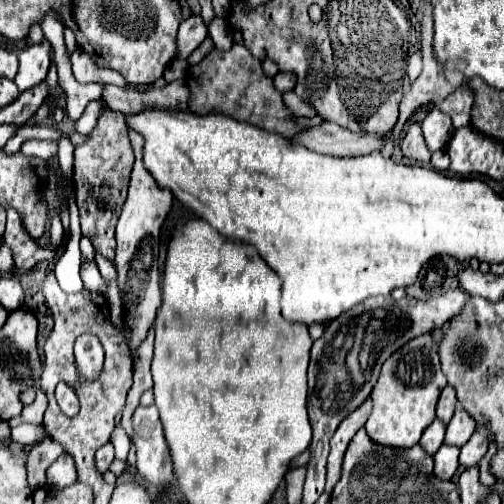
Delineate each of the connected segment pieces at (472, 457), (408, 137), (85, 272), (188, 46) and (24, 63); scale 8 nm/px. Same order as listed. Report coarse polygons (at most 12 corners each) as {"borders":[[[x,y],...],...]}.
{"borders":[[[476,431],[460,451],[460,467],[478,465],[488,439]],[[418,123],[400,141],[402,155],[420,163],[430,161]],[[82,260],[87,290],[105,294],[107,286],[94,260]],[[200,15],[178,31],[178,59],[186,59],[208,37]],[[50,43],[30,45],[18,55],[14,81],[28,91],[46,79]]]}

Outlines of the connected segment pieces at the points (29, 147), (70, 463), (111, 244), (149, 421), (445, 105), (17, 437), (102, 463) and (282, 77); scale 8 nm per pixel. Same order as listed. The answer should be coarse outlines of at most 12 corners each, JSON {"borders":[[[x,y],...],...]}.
{"borders":[[[26,141],[22,153],[50,161],[58,155],[54,141]],[[58,457],[46,469],[46,483],[68,487],[76,481],[74,459]],[[106,107],[76,145],[82,233],[110,261],[134,153]],[[156,405],[134,417],[136,471],[146,483],[172,481],[172,457]],[[458,87],[438,107],[450,115],[454,129],[470,121],[474,95]],[[12,427],[10,439],[32,443],[48,437],[42,427]],[[111,442],[102,446],[95,455],[100,473],[109,469],[115,458]],[[280,71],[274,77],[278,91],[286,93],[296,87],[296,75]]]}

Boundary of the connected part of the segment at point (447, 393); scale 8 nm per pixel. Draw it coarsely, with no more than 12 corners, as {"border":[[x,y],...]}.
{"border":[[446,385],[436,417],[448,425],[456,409],[456,391]]}

